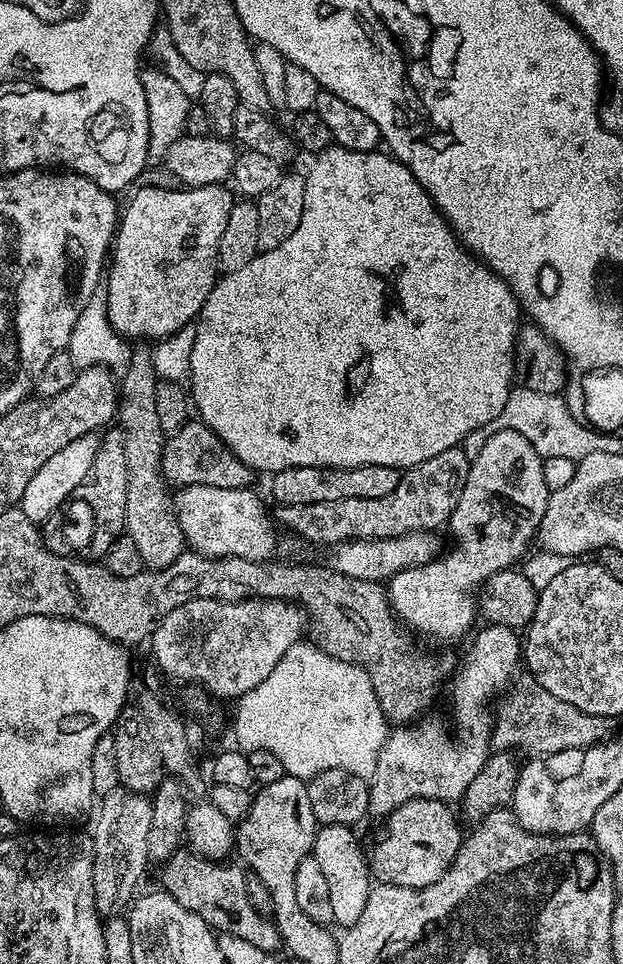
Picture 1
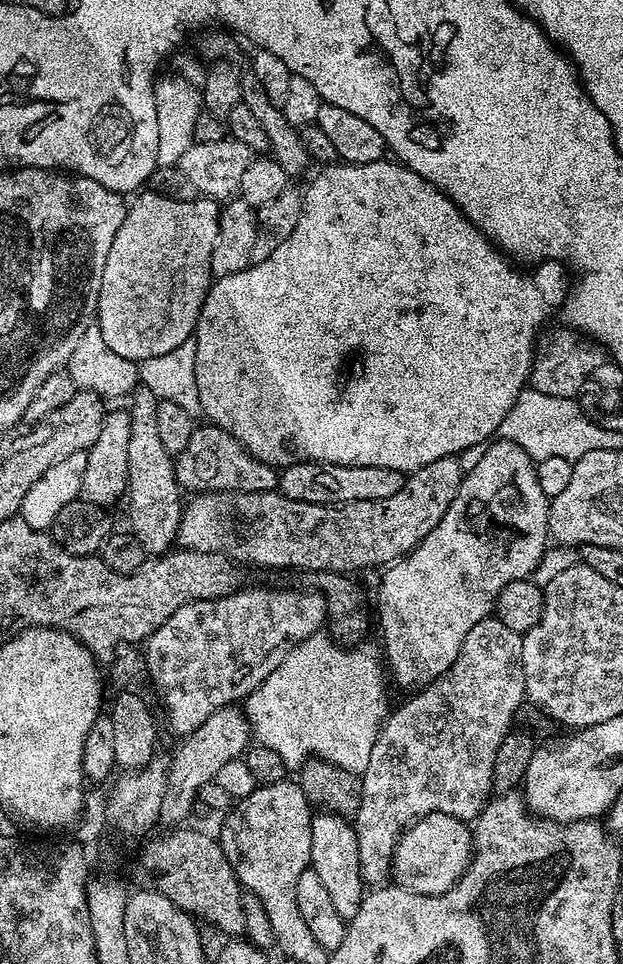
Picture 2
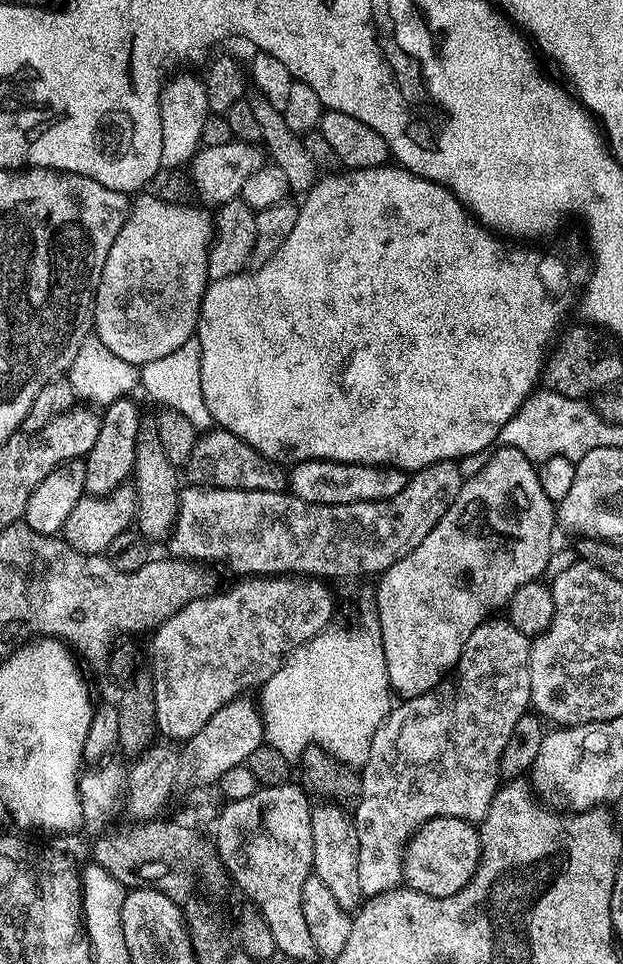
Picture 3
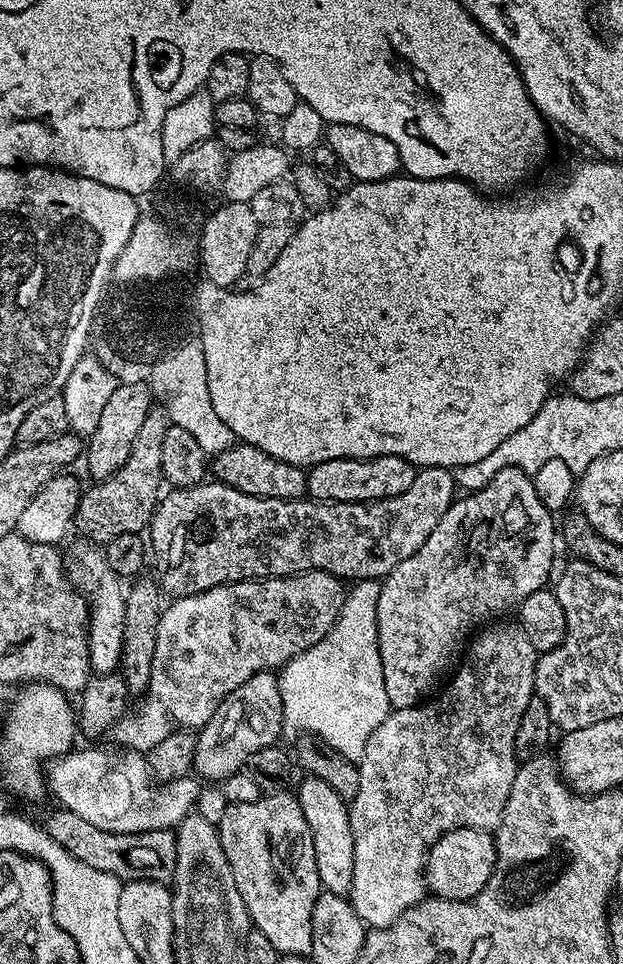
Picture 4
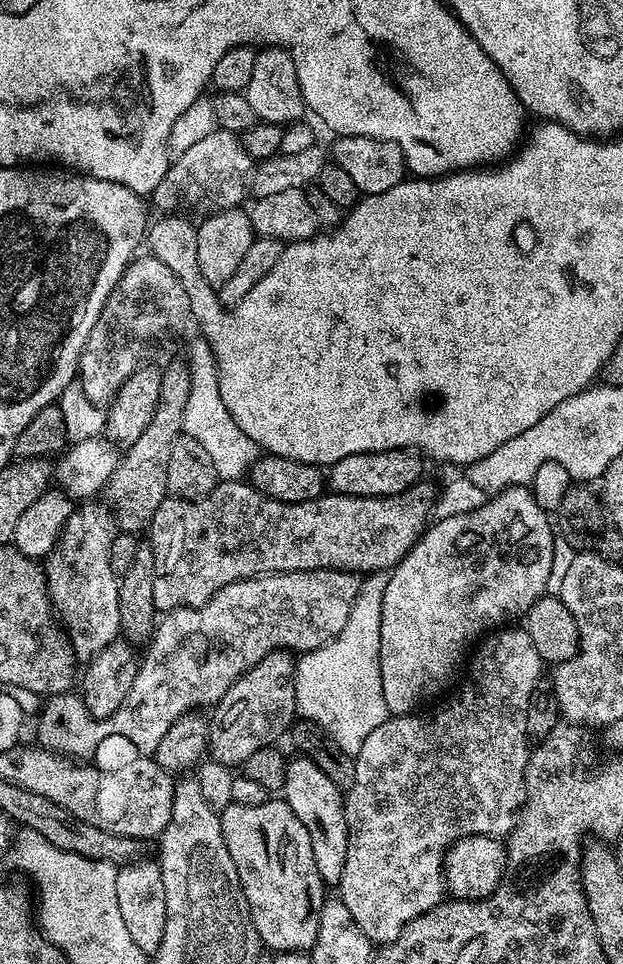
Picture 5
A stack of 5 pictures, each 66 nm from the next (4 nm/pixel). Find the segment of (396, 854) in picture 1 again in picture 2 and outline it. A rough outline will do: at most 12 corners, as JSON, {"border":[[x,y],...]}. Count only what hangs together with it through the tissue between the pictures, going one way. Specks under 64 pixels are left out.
{"border":[[431,812],[400,834],[391,879],[450,890],[472,862],[472,828]]}

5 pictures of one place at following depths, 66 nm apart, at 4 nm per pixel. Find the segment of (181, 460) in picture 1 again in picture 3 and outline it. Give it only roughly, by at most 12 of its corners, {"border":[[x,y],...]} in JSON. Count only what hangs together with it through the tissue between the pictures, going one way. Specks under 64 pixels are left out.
{"border":[[216,426],[197,439],[201,485],[282,492],[289,469]]}

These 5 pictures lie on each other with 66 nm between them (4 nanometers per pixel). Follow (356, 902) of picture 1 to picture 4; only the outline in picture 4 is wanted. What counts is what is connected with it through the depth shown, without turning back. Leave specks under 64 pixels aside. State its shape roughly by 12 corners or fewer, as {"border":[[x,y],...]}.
{"border":[[322,778],[294,795],[310,826],[321,889],[354,882],[349,805]]}

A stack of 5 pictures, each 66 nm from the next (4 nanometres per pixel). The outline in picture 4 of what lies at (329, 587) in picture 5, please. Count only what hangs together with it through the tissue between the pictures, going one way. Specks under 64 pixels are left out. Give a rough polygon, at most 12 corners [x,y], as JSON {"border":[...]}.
{"border":[[328,572],[173,599],[140,716],[143,754],[203,728],[246,678],[322,642],[345,611]]}

